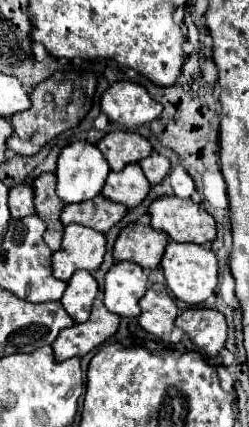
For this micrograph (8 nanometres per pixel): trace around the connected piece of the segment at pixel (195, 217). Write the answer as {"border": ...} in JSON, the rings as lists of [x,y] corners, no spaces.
{"border":[[[175,195],[157,197],[149,207],[151,227],[165,231],[173,241],[211,243],[217,237],[215,219],[191,199]]]}

